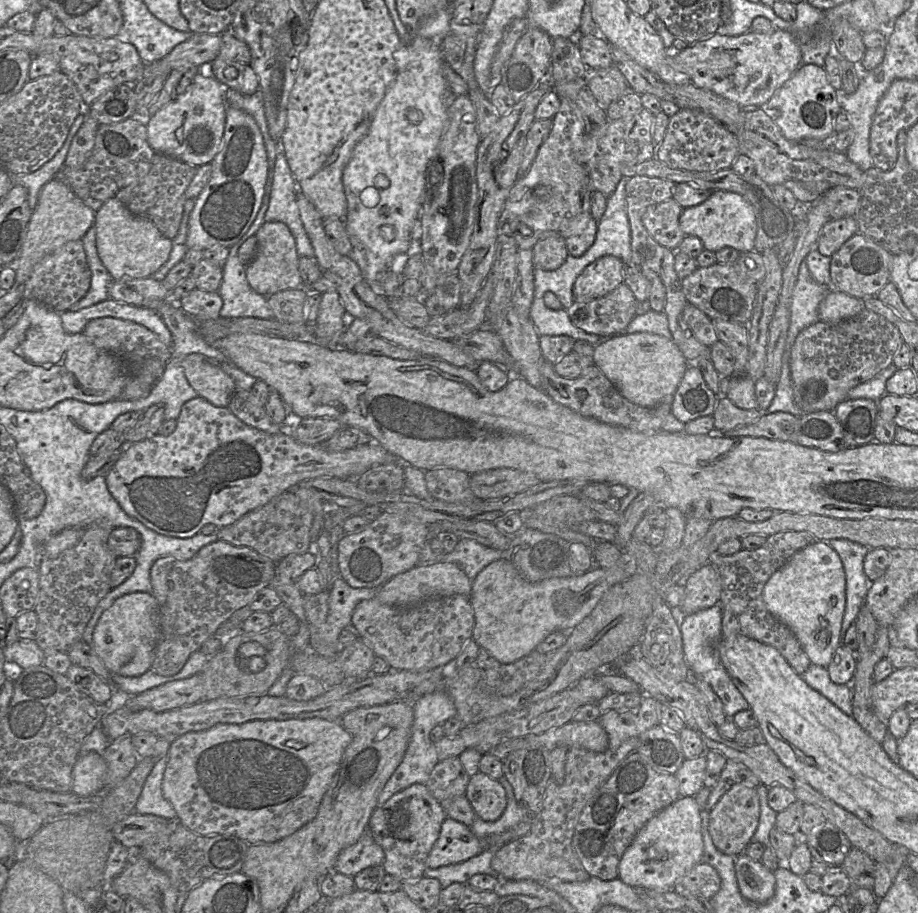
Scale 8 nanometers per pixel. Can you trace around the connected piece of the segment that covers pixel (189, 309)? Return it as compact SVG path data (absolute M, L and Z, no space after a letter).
M195 288L178 301L179 307L196 320L215 320L220 316L223 300L218 292Z

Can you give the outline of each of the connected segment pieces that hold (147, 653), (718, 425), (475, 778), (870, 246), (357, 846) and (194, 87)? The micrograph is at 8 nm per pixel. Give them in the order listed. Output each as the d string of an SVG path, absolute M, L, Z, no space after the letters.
M135 592L118 598L98 620L91 649L112 673L138 677L151 669L159 637L159 607L150 593Z
M720 396L712 415L715 430L725 432L757 421L762 413L758 409L739 408L727 396Z
M481 771L470 777L466 797L476 817L488 822L499 819L507 805L506 792L500 781Z
M856 233L831 256L831 287L864 300L873 297L890 281L892 254L870 238Z
M367 828L356 843L339 853L333 870L353 878L368 867L382 865L384 859L385 853L382 847Z
M205 68L193 77L186 91L144 121L148 142L155 153L164 154L195 167L210 163L223 145L226 119L224 85Z

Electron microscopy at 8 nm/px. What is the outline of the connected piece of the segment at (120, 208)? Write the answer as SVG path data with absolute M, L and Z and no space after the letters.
M116 197L107 200L96 212L94 224L96 227L96 246L98 255L113 280L119 280L123 277L151 277L151 275L169 258L172 250L172 240L165 237L150 220L134 215Z

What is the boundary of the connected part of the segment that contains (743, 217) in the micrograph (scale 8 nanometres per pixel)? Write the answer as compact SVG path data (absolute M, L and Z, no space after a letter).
M712 191L701 204L683 209L679 225L685 236L699 238L704 249L717 252L731 247L738 252L754 251L757 222L752 206L739 194L726 191Z

